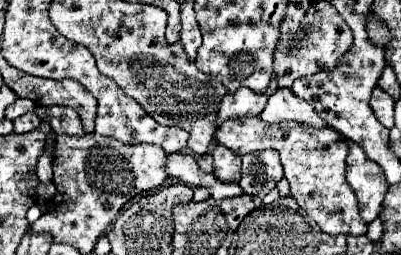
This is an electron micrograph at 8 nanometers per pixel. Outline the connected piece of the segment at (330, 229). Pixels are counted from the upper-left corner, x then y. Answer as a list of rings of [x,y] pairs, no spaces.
[[[260,117],[250,119],[228,119],[216,131],[218,145],[234,151],[236,155],[256,153],[256,147],[274,147],[284,165],[284,177],[292,187],[292,197],[328,235],[364,235],[368,225],[358,213],[358,199],[352,187],[346,183],[346,155],[348,147],[342,135],[332,129],[314,129],[284,121],[278,125],[264,123]]]

